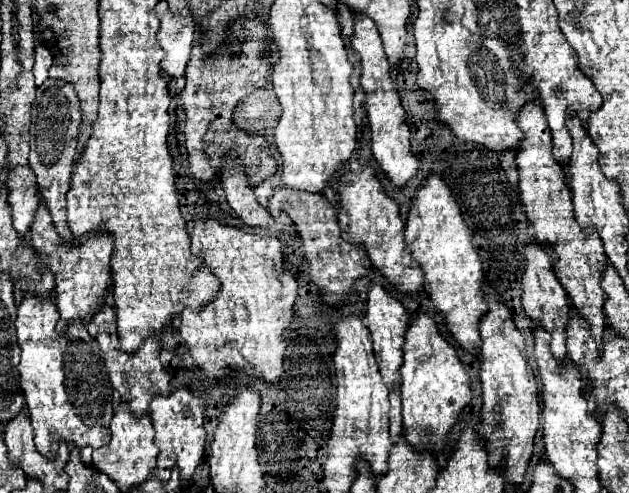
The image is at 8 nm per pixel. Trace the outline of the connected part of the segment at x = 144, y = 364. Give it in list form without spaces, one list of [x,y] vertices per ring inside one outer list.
[[[109,305],[103,307],[103,311],[95,315],[93,325],[95,325],[93,337],[97,339],[97,343],[101,347],[101,357],[105,361],[105,369],[109,373],[109,381],[111,381],[113,389],[119,393],[121,401],[129,405],[129,411],[135,417],[147,415],[149,413],[149,403],[155,395],[169,395],[171,393],[169,373],[165,371],[165,367],[159,361],[161,343],[155,337],[149,337],[135,355],[123,353],[119,349],[119,335],[117,335],[117,329],[115,329],[115,311]]]

